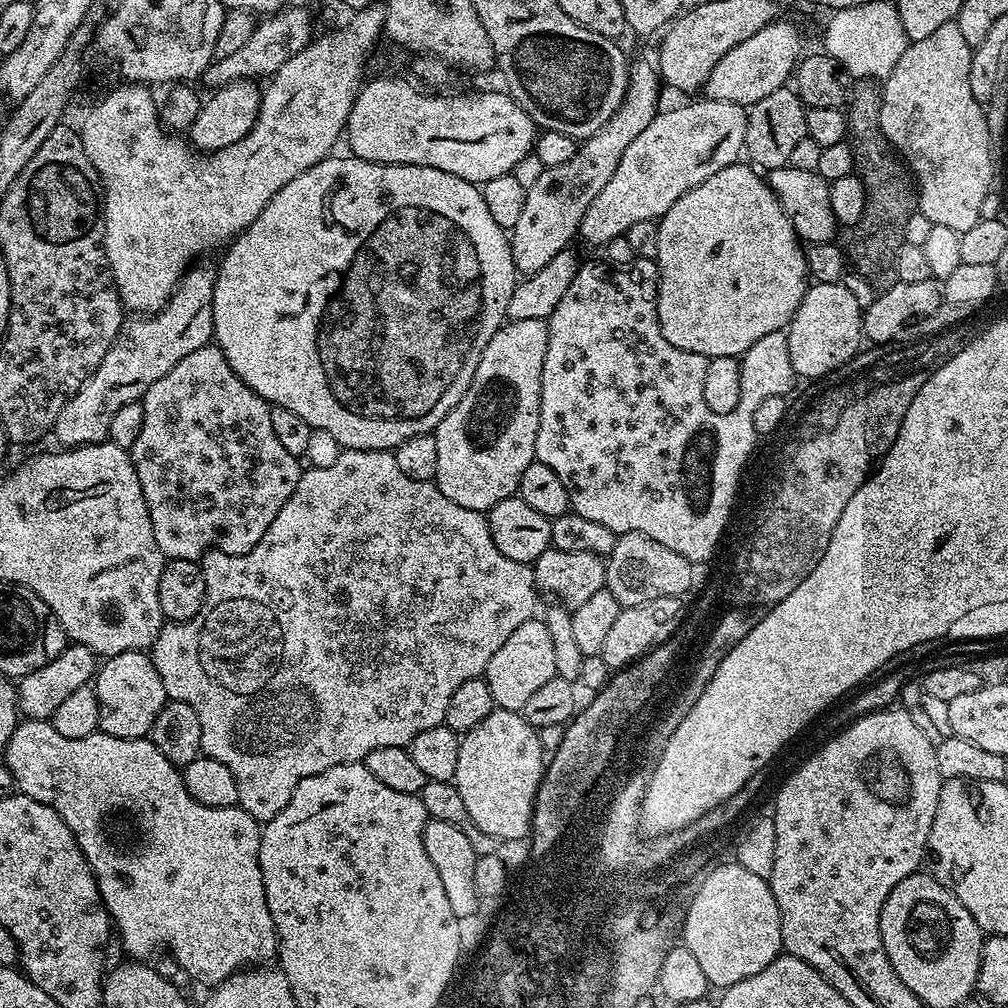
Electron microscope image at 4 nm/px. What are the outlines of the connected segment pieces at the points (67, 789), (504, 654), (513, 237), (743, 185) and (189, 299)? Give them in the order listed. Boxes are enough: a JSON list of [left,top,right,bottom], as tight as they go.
[[2,719,276,986],[484,618,554,713],[509,64,662,275],[654,162,810,358],[54,266,216,449]]

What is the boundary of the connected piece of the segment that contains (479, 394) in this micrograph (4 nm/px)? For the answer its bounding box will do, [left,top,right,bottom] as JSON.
[434,318,547,514]

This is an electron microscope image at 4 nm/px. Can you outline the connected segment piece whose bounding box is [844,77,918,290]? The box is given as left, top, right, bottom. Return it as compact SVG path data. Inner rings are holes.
M871 77L857 79L850 88L845 116L848 136L855 152L855 171L866 190L866 210L851 229L852 241L846 244L846 256L856 272L875 290L897 283L898 250L904 245L906 222L918 210L918 189L905 161L889 144L880 125L881 85Z

